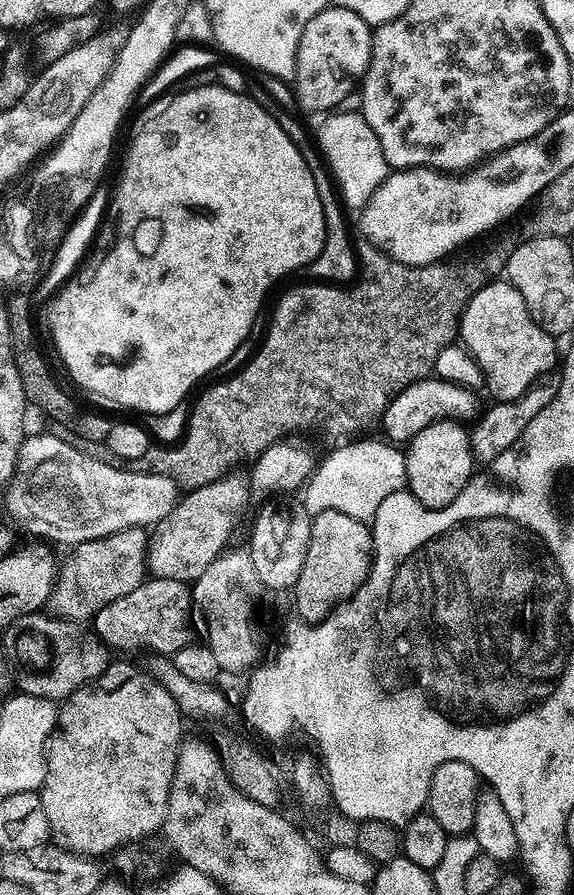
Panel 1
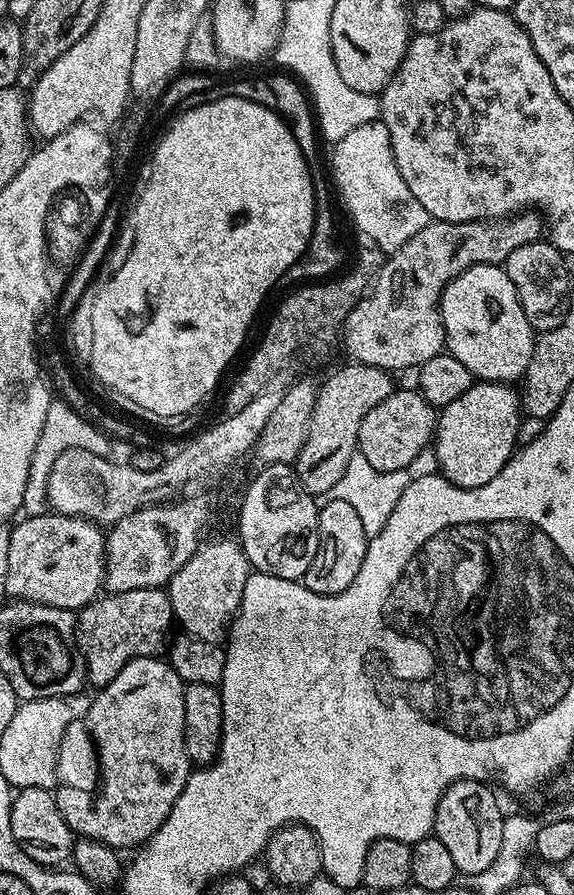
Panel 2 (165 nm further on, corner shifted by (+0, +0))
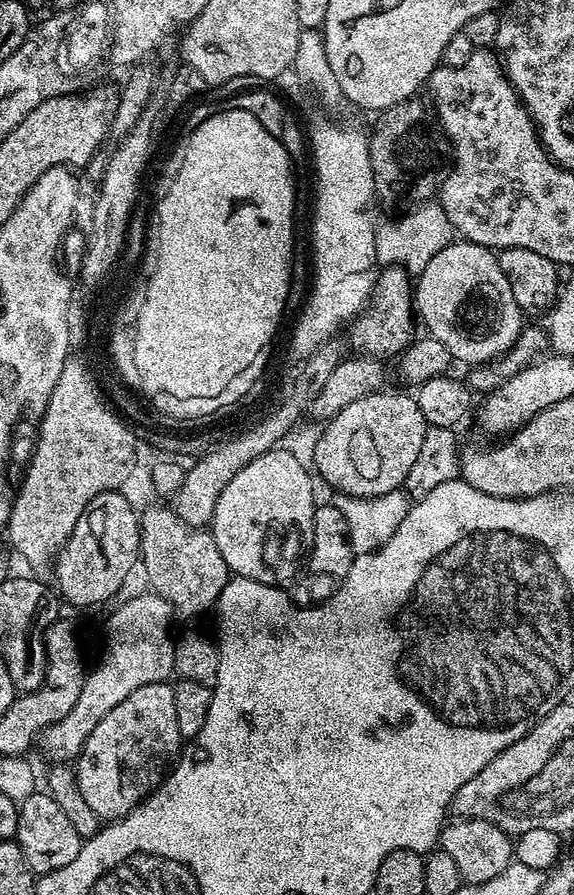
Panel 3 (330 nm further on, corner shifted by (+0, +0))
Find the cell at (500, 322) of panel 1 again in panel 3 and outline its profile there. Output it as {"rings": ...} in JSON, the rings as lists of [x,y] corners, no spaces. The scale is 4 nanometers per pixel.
{"rings":[[[463,238],[438,250],[426,262],[426,270],[415,277],[414,312],[419,323],[428,327],[427,335],[443,342],[453,361],[461,360],[464,366],[484,364],[510,350],[522,327],[520,307],[502,274],[497,253]]]}

